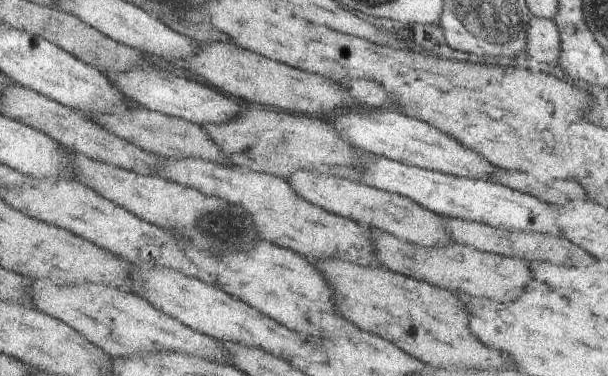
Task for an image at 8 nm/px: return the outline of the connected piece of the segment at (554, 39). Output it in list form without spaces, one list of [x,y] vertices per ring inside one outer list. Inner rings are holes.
[[[535,16],[530,18],[526,51],[539,62],[556,64],[560,55],[560,32],[553,20]]]

